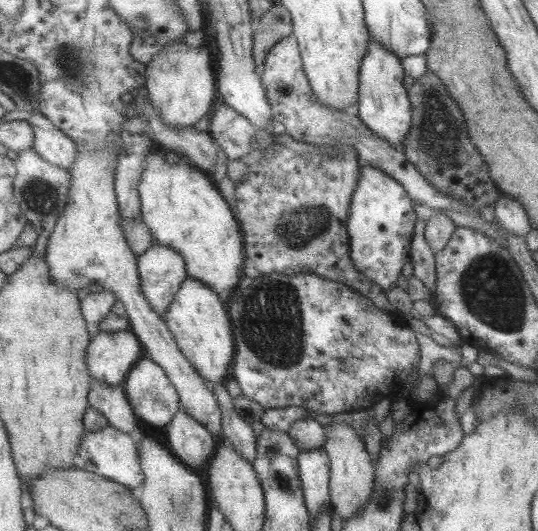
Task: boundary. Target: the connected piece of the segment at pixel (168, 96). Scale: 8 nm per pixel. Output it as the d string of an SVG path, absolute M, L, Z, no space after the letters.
M177 41L173 45L166 46L166 49L149 63L149 83L145 91L155 103L163 121L170 127L194 127L210 111L214 103L214 95L216 95L216 77L210 65L210 49L207 43L196 48L185 44L185 41Z

